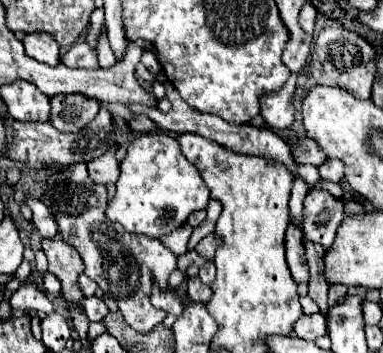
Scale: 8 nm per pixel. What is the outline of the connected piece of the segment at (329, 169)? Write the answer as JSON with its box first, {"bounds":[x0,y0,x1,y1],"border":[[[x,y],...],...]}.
{"bounds":[319,159,343,183],"border":[[[327,159],[321,167],[319,167],[319,173],[325,181],[333,181],[333,183],[339,183],[343,179],[343,163],[339,159]]]}

